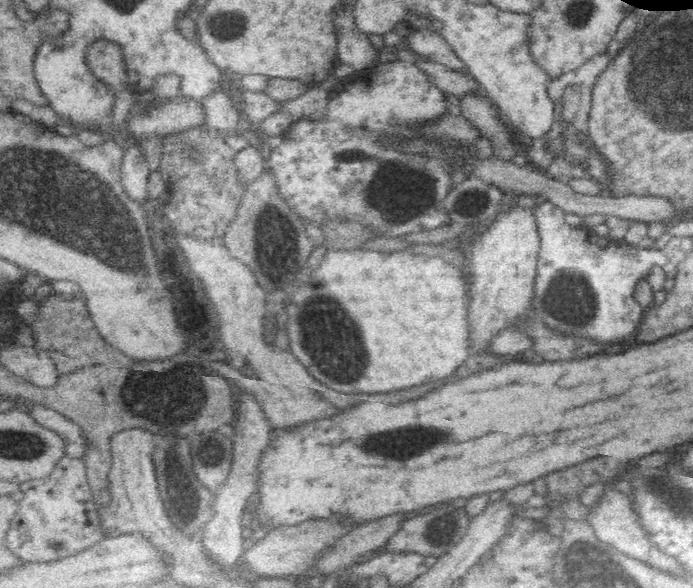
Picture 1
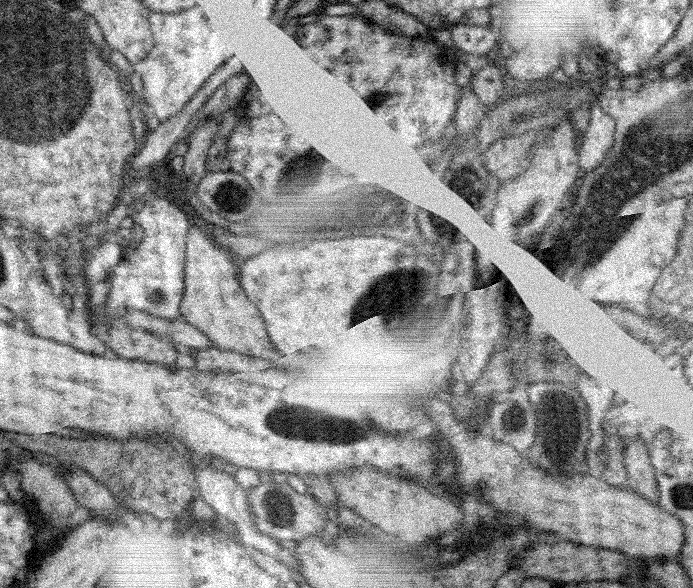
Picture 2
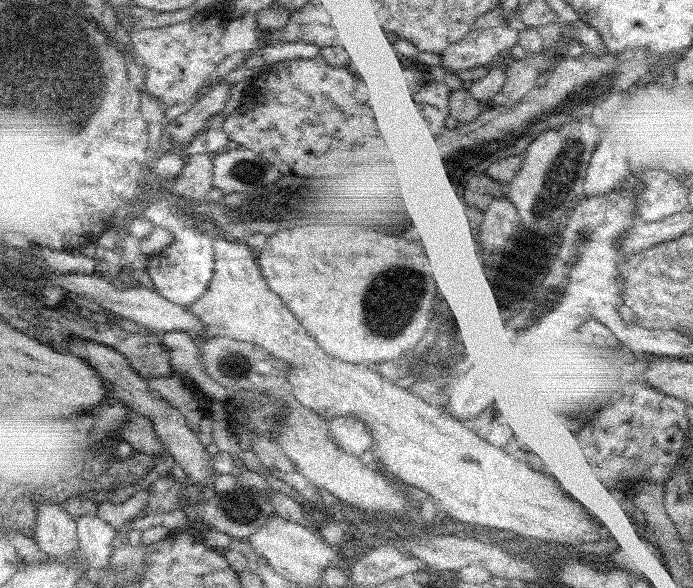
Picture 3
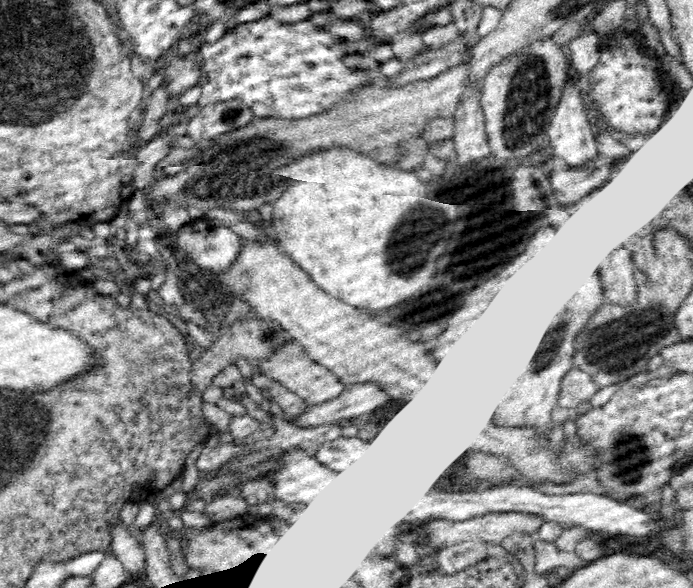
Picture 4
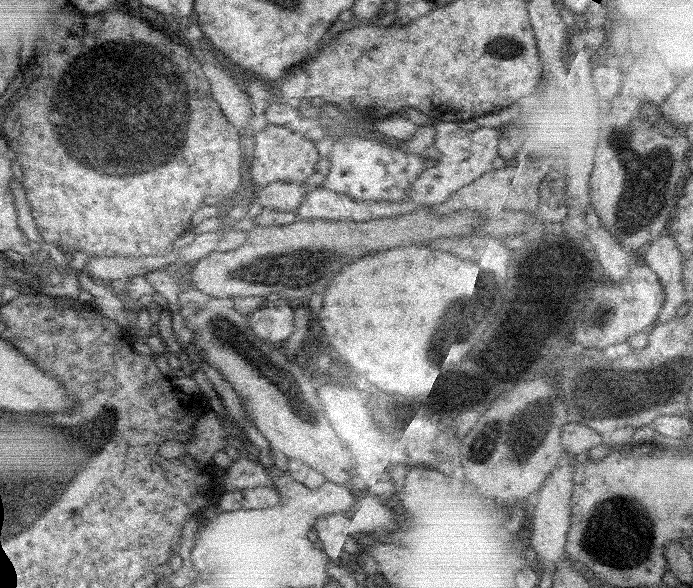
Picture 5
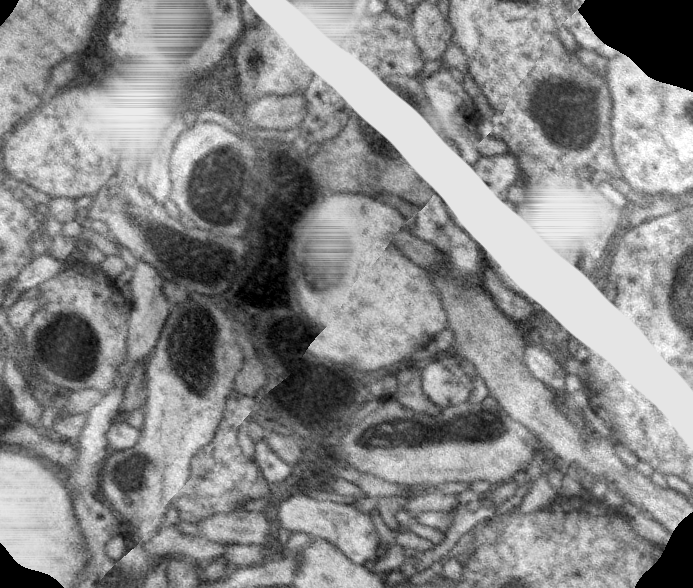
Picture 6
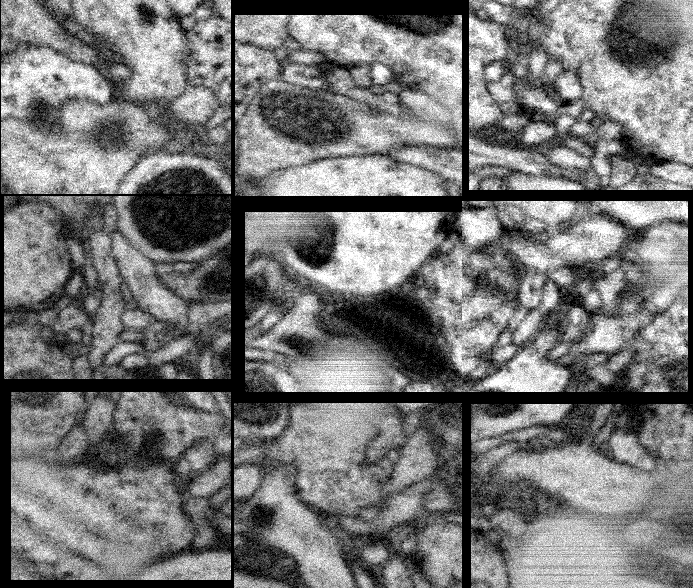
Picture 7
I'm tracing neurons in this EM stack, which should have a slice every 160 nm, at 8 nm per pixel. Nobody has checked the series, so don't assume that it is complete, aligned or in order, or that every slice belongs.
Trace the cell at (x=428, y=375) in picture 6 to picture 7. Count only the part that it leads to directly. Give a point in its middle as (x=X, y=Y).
(x=475, y=229)

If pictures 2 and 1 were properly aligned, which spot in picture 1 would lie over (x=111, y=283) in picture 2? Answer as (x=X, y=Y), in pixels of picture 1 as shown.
(x=612, y=283)

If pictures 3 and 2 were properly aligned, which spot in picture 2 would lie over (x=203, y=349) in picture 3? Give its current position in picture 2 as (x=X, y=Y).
(x=183, y=362)

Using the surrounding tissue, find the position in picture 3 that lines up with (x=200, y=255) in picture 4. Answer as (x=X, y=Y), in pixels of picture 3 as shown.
(x=177, y=287)

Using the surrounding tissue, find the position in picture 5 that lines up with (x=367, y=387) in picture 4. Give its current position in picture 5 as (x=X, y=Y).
(x=410, y=459)

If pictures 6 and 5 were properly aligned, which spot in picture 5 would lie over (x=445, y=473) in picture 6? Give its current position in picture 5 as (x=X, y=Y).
(x=221, y=381)

